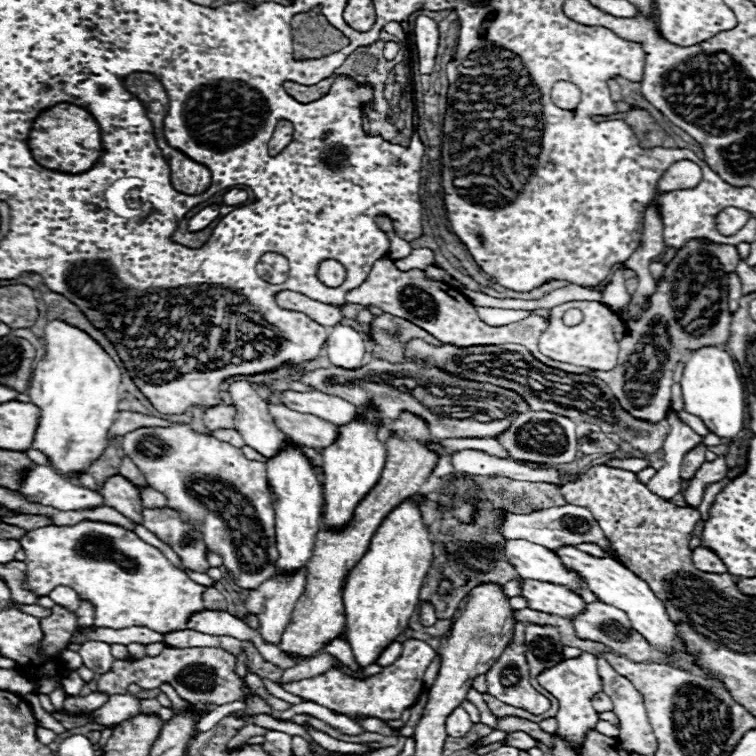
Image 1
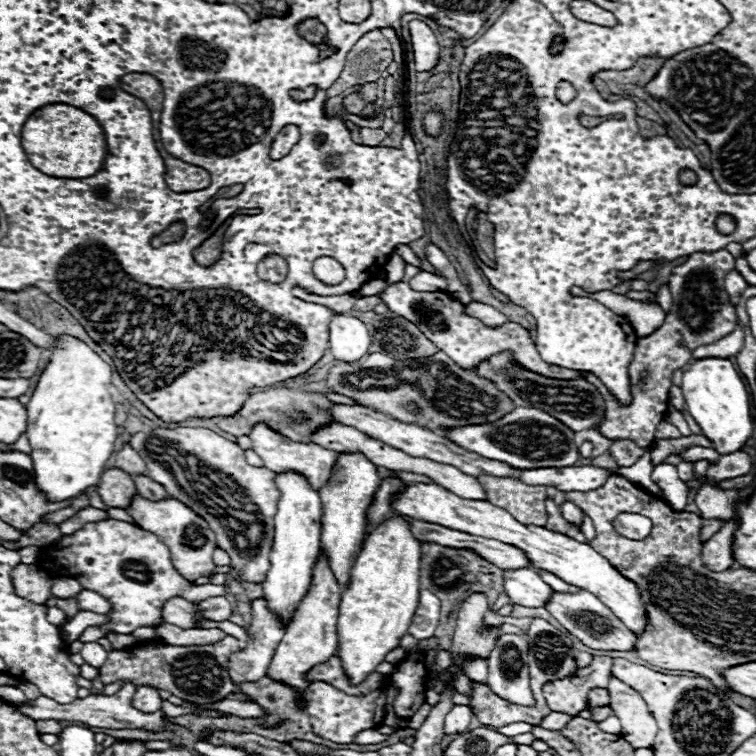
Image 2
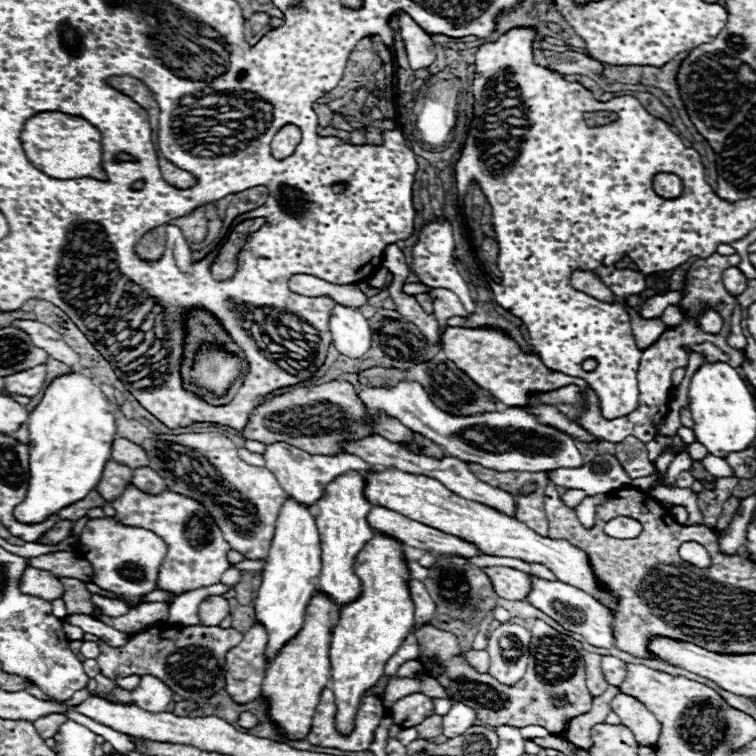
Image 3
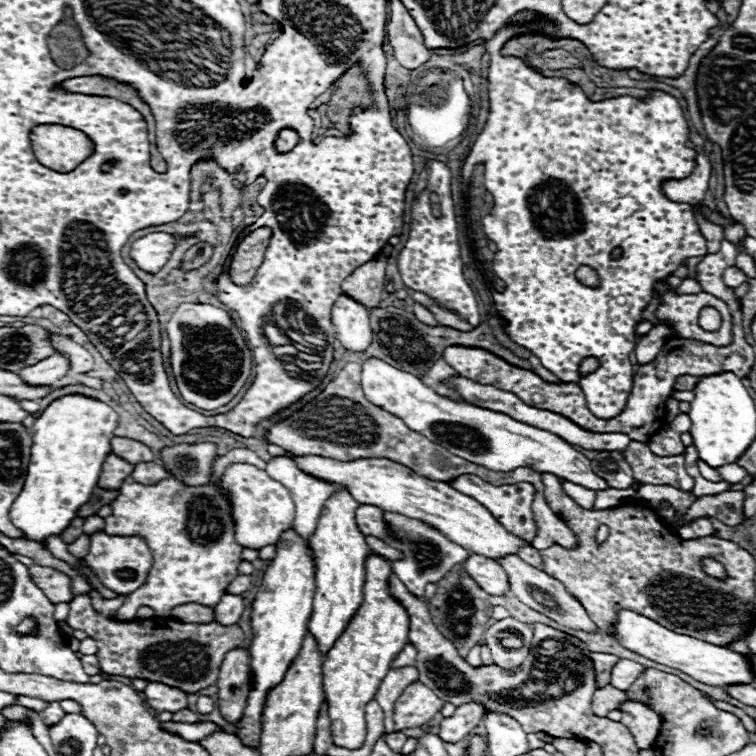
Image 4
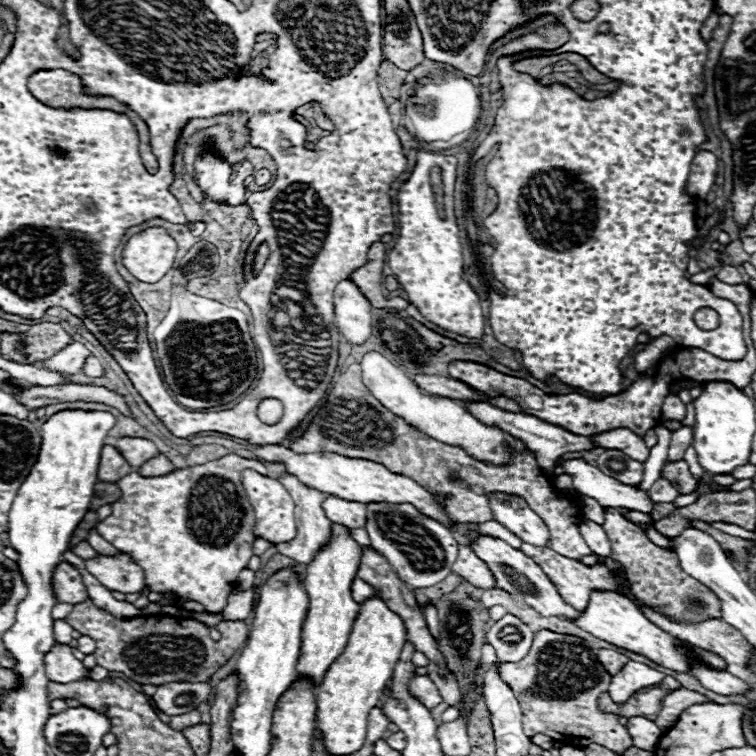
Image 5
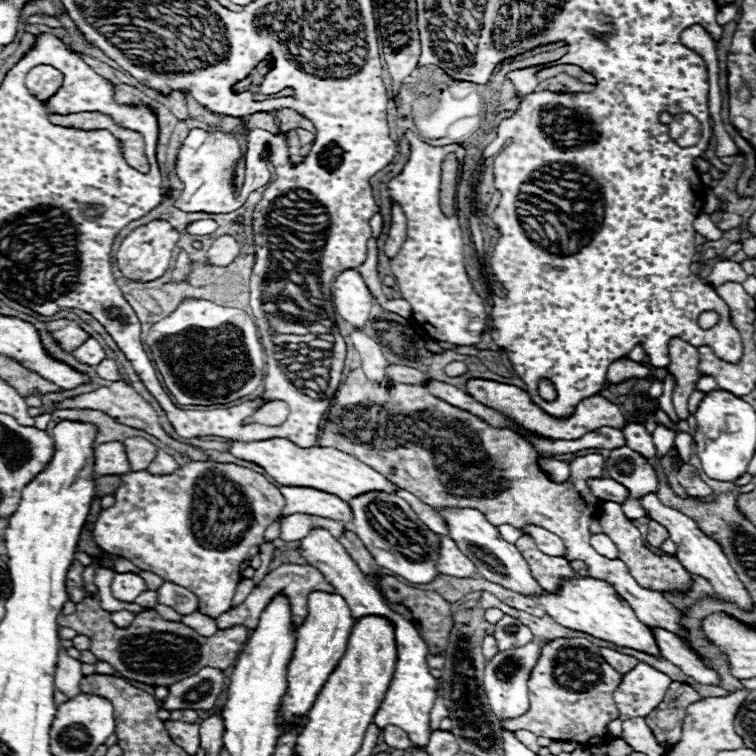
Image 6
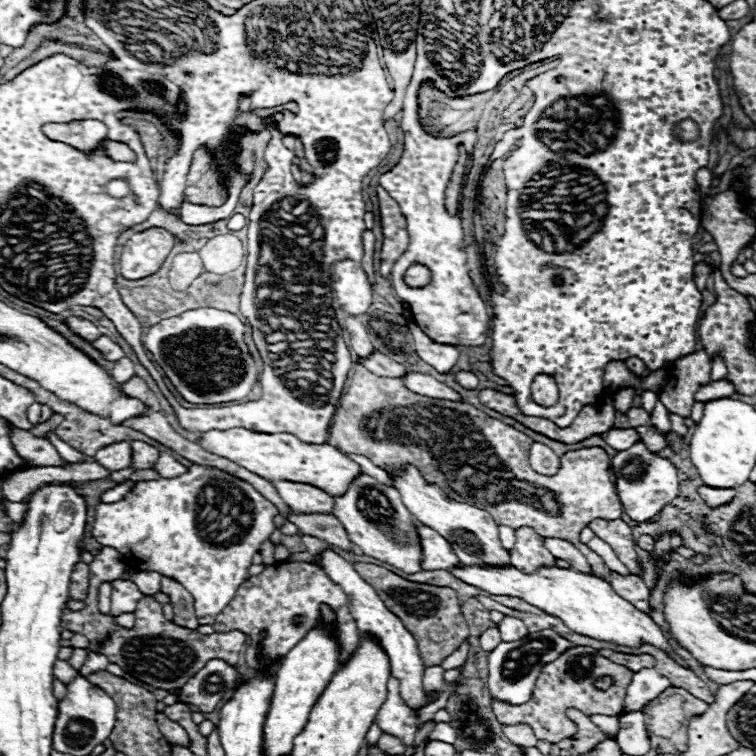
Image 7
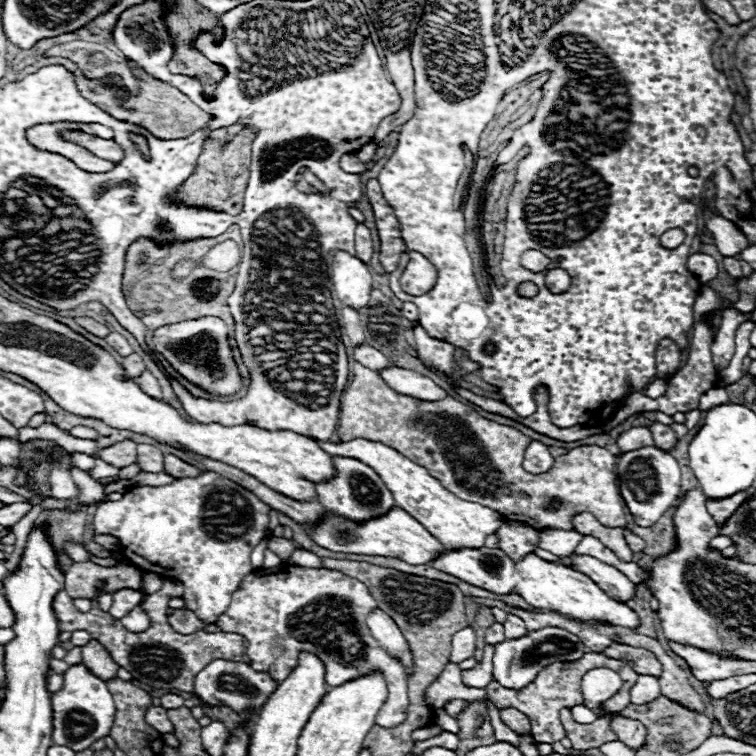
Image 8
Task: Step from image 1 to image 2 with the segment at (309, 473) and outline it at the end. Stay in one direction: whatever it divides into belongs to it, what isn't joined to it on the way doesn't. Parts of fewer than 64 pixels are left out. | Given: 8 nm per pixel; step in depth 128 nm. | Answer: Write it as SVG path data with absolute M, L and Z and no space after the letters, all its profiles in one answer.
M296 472L276 474L276 488L280 490L278 512L274 518L274 546L270 554L270 570L262 582L264 598L274 612L280 612L286 626L292 620L298 602L304 598L312 568L320 554L320 520L322 520L322 502L318 490L312 490L308 480Z

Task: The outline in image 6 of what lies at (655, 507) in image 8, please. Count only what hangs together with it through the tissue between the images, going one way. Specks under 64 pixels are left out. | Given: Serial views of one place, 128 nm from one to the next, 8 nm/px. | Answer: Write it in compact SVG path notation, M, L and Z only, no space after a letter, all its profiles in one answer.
M622 446L622 448L610 450L604 470L610 478L614 478L616 482L632 490L630 498L621 505L625 516L630 520L644 517L645 510L641 504L638 504L638 500L648 492L656 492L656 486L658 486L656 472L648 464L648 460L636 454L634 450L630 450L628 446Z

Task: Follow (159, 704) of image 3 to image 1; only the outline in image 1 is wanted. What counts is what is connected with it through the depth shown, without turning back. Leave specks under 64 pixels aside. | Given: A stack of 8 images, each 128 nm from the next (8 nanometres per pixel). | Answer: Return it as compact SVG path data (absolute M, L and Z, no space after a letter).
M132 694L110 696L106 704L92 710L90 714L92 714L92 722L102 724L102 726L114 726L114 724L124 722L126 718L140 714L140 700L134 698Z

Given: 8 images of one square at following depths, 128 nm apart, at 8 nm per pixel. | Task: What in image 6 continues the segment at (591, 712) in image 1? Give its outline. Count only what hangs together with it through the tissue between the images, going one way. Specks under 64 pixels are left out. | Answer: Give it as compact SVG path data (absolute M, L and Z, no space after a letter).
M638 662L636 668L624 674L624 682L620 682L614 694L620 720L646 716L654 710L662 702L670 682L672 680L666 674L658 672L650 664Z

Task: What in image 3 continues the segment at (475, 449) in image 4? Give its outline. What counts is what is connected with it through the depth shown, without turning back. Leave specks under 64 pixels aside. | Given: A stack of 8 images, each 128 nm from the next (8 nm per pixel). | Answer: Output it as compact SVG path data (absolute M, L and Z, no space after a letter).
M400 382L398 386L392 388L362 388L358 392L358 398L364 402L366 408L370 410L384 410L386 414L398 418L404 426L412 428L414 432L430 438L432 442L440 444L448 456L460 458L464 462L474 462L482 464L490 470L498 472L548 472L548 470L558 470L560 466L564 468L576 468L582 466L582 456L574 444L574 438L564 434L562 430L554 430L554 426L544 426L538 422L534 414L528 414L526 410L520 408L506 408L504 412L490 412L490 414L478 414L478 416L450 416L436 408L424 388L416 382Z

